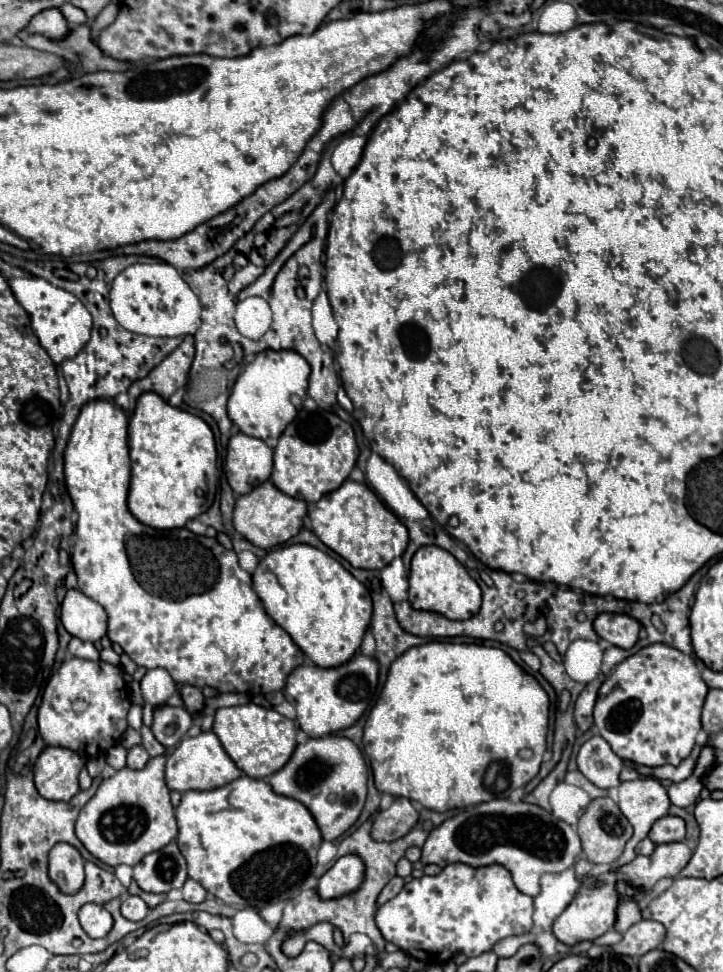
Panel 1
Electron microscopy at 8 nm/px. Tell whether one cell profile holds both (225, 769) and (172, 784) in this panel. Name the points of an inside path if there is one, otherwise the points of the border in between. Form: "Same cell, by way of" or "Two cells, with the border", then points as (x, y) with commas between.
Same cell, by way of (220, 762), (180, 774)

